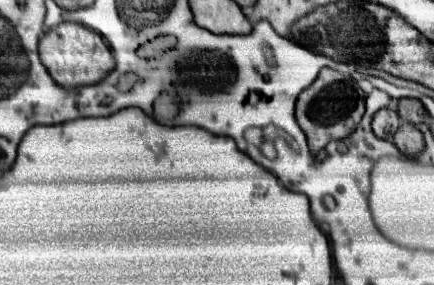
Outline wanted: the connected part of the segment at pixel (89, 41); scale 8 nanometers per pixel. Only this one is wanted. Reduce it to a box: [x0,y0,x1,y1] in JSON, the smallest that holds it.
[38,22,114,88]

